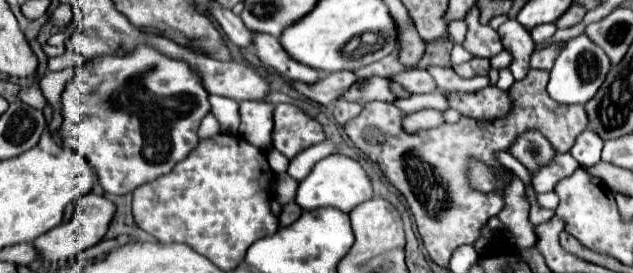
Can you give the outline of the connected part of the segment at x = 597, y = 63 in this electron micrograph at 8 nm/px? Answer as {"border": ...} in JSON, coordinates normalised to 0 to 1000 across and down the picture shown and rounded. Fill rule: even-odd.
{"border":[[[919,125],[913,139],[897,147],[891,161],[885,205],[878,212],[875,249],[869,256],[866,344],[872,366],[878,366],[885,381],[926,381],[951,315],[961,256],[964,256],[961,205]]]}

